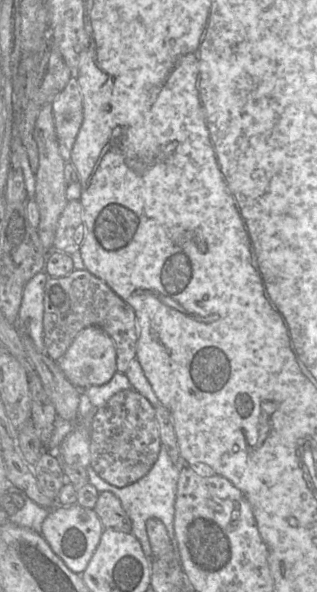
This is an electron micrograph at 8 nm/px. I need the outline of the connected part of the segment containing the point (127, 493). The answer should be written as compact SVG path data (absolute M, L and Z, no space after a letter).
M161 446L158 458L150 471L138 481L125 487L116 487L107 483L95 472L92 466L86 468L89 483L91 483L99 492L110 491L118 497L124 511L131 520L131 533L138 539L143 553L148 558L151 558L152 556L152 550L146 530L146 521L149 518L158 518L162 521L168 532L175 559L179 560L180 558L178 542L174 532L174 514L179 467L180 465L175 464L170 459L166 449Z

